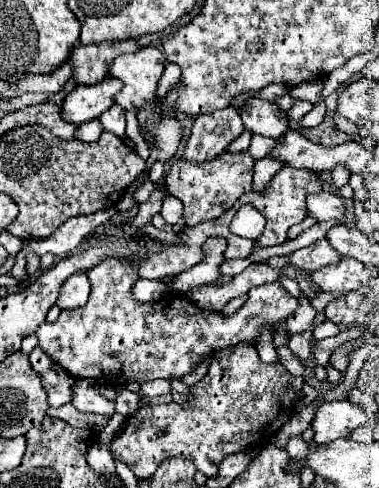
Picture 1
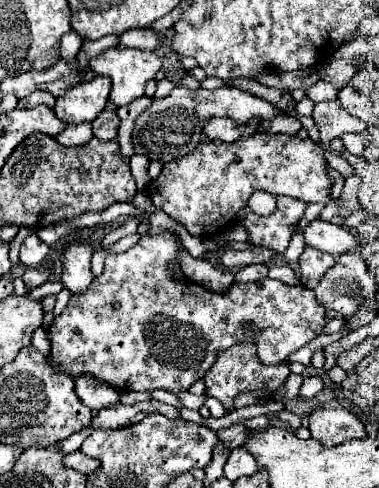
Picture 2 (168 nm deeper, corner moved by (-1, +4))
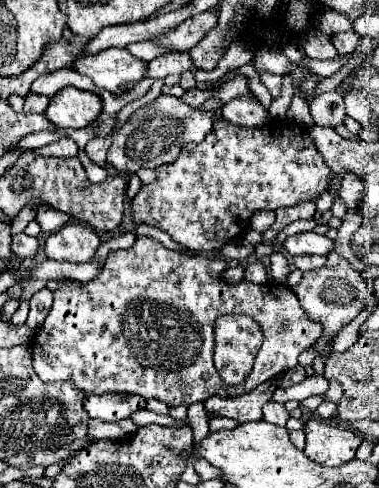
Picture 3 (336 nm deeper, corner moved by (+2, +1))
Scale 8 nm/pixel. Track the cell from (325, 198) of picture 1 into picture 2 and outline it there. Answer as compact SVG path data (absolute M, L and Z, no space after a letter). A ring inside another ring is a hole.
M258 131L234 143L220 143L204 137L188 157L164 165L160 177L148 185L146 193L158 209L180 221L190 235L202 237L232 225L236 213L248 203L254 191L262 189L272 195L326 205L332 185L334 181L328 177L326 157L312 139Z

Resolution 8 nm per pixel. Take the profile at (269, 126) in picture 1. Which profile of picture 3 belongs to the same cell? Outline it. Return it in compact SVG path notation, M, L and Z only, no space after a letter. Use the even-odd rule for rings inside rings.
M161 94L147 106L129 116L123 128L113 136L113 144L107 152L107 162L117 170L137 172L139 168L157 168L171 164L189 142L201 142L219 118L219 110L201 110L185 104L181 98Z

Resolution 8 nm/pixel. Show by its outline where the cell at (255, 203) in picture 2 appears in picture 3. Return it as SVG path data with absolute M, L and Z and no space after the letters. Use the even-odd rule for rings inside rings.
M259 210L259 212L253 214L249 226L251 226L253 230L257 230L257 232L263 234L263 232L273 224L273 220L275 220L275 212L273 212L273 210Z

